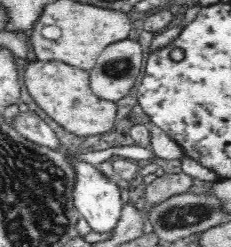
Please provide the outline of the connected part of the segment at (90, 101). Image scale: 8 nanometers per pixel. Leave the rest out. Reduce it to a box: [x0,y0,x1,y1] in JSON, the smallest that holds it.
[23,60,117,136]

